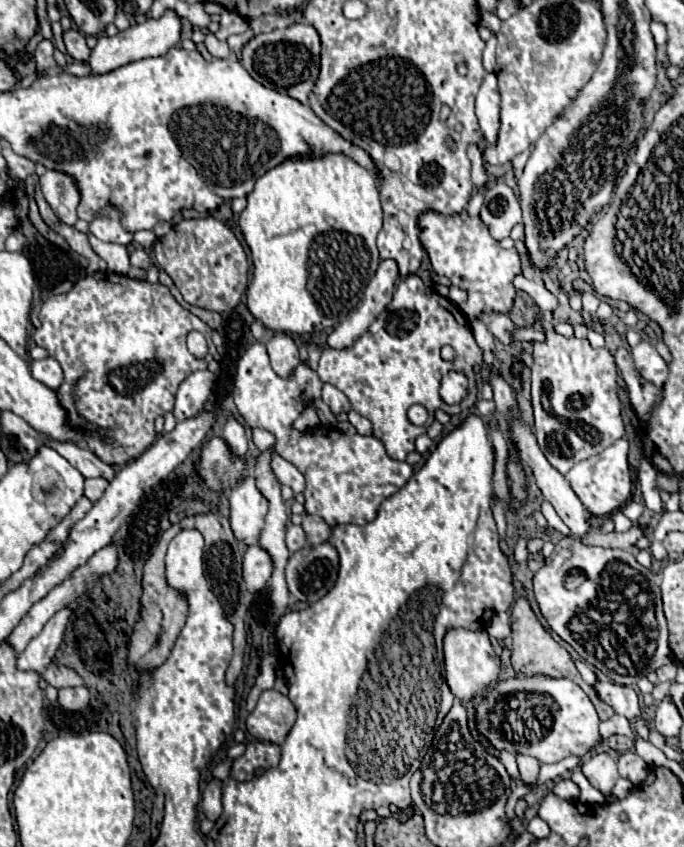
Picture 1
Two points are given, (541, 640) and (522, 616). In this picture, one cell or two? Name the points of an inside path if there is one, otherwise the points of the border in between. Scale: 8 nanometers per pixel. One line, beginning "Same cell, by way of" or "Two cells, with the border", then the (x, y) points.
Same cell, by way of (532, 628)

